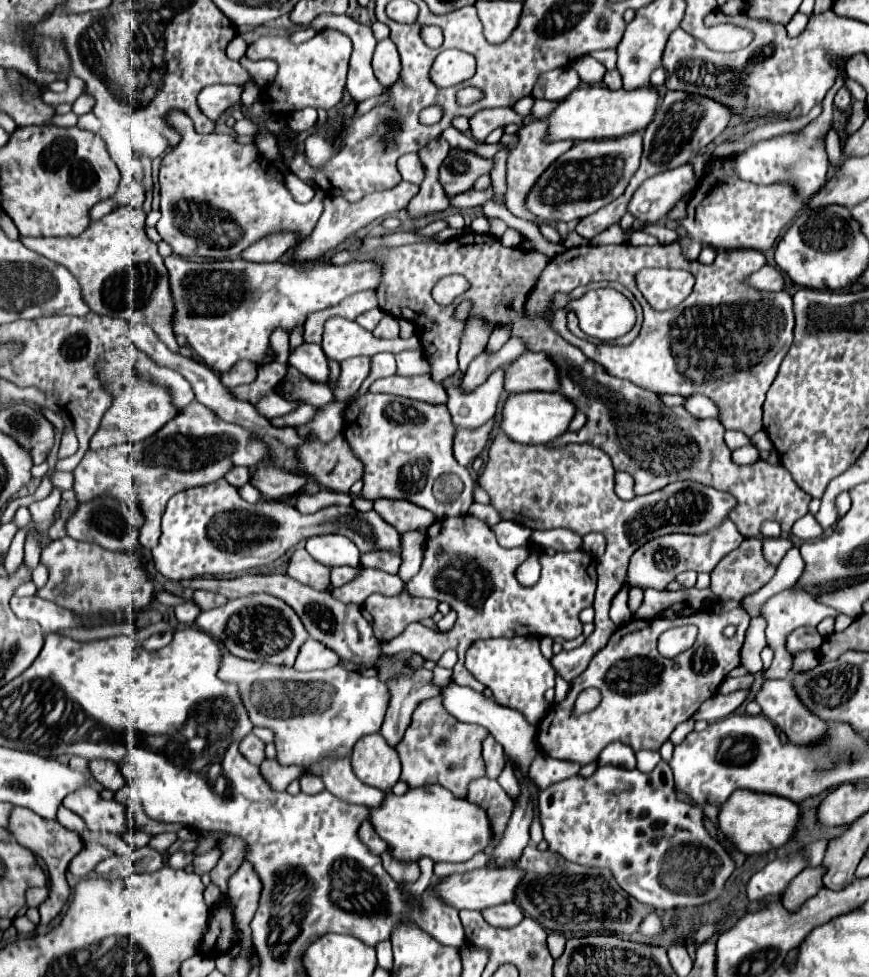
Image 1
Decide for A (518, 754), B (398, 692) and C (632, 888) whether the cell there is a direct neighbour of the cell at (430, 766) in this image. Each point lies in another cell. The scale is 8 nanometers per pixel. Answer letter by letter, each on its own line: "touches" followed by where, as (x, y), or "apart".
A: touches (459, 720)
B: touches (411, 718)
C: apart

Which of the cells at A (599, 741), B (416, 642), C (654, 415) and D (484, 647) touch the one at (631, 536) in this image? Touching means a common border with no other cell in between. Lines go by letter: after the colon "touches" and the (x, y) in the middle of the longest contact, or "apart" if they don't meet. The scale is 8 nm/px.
A: touches (593, 656)
B: touches (596, 582)
C: touches (698, 482)
D: touches (553, 667)

